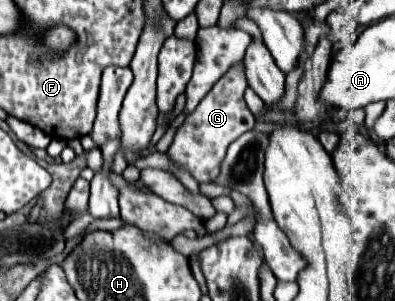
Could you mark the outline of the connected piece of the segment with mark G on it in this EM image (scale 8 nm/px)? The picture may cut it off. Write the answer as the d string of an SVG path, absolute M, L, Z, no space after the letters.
M234 64L212 86L212 90L202 98L196 110L190 112L184 124L178 128L174 142L168 150L168 156L176 164L190 170L196 182L214 182L214 176L218 176L218 164L222 162L222 156L226 156L226 148L230 146L230 142L234 142L244 132L254 128L254 114L246 108L246 102L244 102L246 86L248 84L244 76L244 66Z

